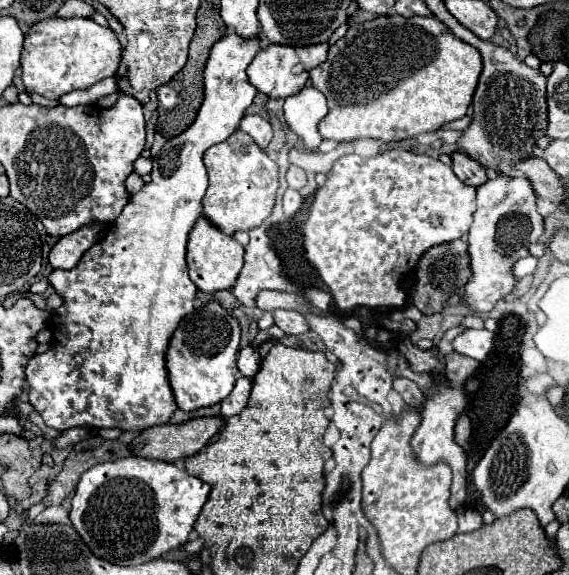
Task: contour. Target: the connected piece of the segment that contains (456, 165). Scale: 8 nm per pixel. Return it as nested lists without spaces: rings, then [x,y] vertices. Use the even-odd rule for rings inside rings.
[[[453,151],[449,153],[451,157],[451,167],[453,167],[453,173],[465,183],[465,185],[471,185],[471,187],[479,187],[481,183],[487,181],[487,171],[485,167],[481,167],[481,163],[477,163],[475,159],[469,159],[469,155],[465,155],[463,151]]]

